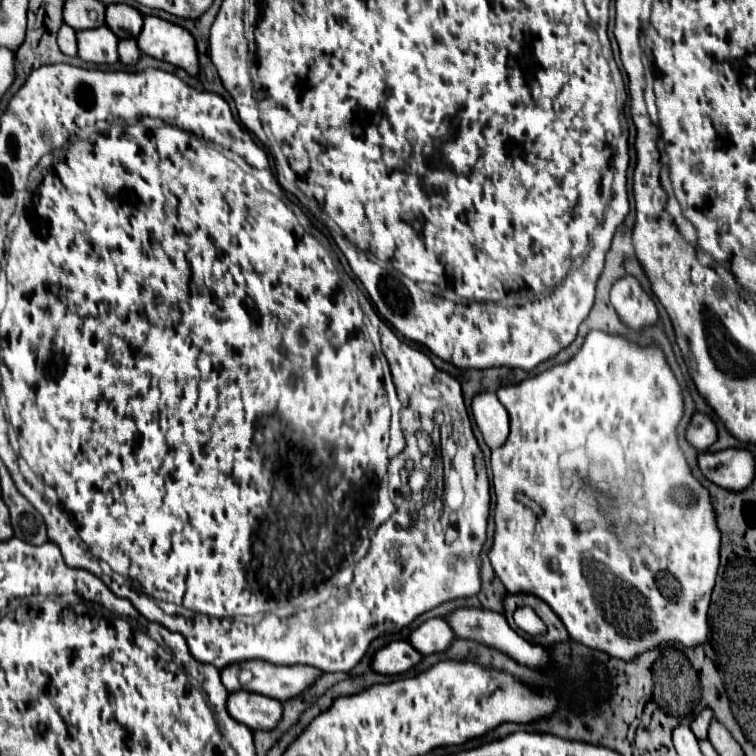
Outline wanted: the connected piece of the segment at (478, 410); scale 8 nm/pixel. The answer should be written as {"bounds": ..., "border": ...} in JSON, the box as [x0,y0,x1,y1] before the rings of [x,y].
{"bounds":[471,392,509,450],"border":[[[493,392],[477,394],[471,402],[471,412],[485,444],[491,450],[505,444],[509,434],[509,416]]]}

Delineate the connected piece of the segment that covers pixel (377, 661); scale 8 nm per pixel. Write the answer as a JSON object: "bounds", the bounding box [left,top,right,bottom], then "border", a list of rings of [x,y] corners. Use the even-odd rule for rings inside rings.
{"bounds":[371,640,421,674],"border":[[[405,640],[389,642],[387,646],[379,648],[371,658],[371,670],[377,674],[401,674],[413,668],[421,660],[421,654]]]}

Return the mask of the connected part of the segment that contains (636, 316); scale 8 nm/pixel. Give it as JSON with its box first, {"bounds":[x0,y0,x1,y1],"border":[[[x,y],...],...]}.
{"bounds":[611,276,657,330],"border":[[[623,276],[619,278],[613,288],[611,288],[611,304],[619,316],[619,320],[623,324],[627,324],[631,330],[643,330],[645,326],[653,326],[657,322],[657,308],[655,308],[655,302],[651,300],[649,294],[643,292],[641,284],[633,278],[633,276]]]}

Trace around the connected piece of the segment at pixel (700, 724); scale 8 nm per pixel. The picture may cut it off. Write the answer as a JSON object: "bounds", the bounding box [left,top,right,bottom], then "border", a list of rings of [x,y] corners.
{"bounds":[691,708,713,740],"border":[[[703,708],[691,722],[691,730],[693,734],[701,740],[701,738],[707,738],[707,728],[709,728],[709,722],[713,718],[713,712],[709,708]]]}

